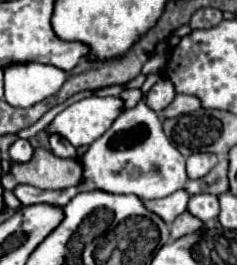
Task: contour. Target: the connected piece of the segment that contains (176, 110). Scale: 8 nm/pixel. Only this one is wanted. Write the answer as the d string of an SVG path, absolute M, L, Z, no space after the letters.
M177 94L175 100L165 108L165 118L175 118L193 110L201 108L201 100L197 96L189 96L189 94Z

